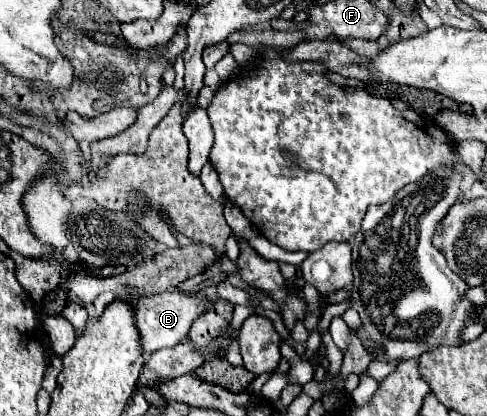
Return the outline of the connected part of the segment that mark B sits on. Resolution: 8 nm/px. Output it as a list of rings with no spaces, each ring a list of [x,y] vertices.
[[[168,290],[168,292],[162,292],[162,294],[154,294],[154,296],[146,296],[144,300],[142,298],[136,298],[134,300],[134,310],[136,312],[136,322],[138,322],[138,330],[140,330],[140,336],[142,336],[142,346],[144,346],[144,352],[156,352],[156,350],[162,350],[162,348],[174,348],[176,344],[180,344],[188,332],[190,332],[190,326],[196,318],[200,318],[200,314],[204,314],[208,310],[208,306],[212,306],[214,302],[208,300],[208,298],[202,298],[202,296],[190,296],[186,292],[180,292],[180,290]]]

